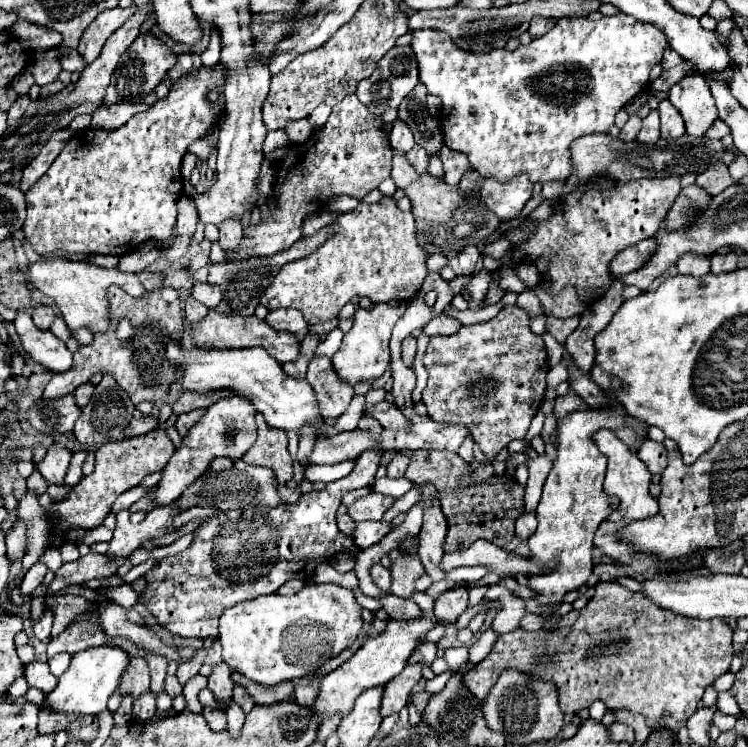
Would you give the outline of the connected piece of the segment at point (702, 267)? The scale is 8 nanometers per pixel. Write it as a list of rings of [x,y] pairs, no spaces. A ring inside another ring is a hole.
[[[686,253],[678,259],[678,273],[680,275],[692,275],[692,277],[702,277],[706,273],[710,273],[710,259],[702,257],[702,255],[692,255]]]

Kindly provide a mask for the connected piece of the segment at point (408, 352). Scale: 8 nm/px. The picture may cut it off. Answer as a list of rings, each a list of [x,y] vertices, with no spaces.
[[[406,337],[404,341],[402,341],[402,361],[406,363],[406,365],[412,365],[412,361],[414,361],[414,355],[416,355],[416,337]]]

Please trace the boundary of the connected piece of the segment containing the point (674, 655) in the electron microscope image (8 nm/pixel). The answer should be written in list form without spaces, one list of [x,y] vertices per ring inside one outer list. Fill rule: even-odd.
[[[600,581],[594,597],[580,611],[580,617],[574,625],[538,633],[518,627],[506,635],[500,635],[486,659],[464,673],[464,685],[482,701],[504,669],[530,671],[532,663],[536,661],[544,663],[544,667],[540,667],[540,675],[544,679],[554,679],[564,713],[574,715],[590,707],[590,703],[594,701],[602,701],[610,711],[626,709],[632,713],[640,713],[644,715],[646,723],[654,727],[662,719],[664,711],[668,711],[676,721],[686,721],[698,709],[704,689],[730,669],[732,629],[724,623],[724,619],[716,617],[702,621],[682,617],[678,613],[662,609],[642,593],[632,593],[618,583]]]

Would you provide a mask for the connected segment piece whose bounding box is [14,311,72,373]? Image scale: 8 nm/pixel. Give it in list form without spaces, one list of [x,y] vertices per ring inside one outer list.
[[[22,311],[14,319],[22,349],[30,355],[30,359],[48,367],[52,373],[64,373],[72,365],[72,353],[54,333],[42,331],[34,325],[32,315]]]

